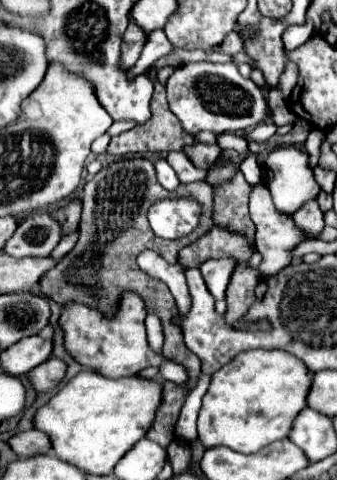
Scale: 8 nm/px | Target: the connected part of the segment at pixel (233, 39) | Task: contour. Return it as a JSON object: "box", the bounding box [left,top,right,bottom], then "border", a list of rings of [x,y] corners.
{"box":[216,33,243,55],"border":[[[228,33],[224,37],[224,41],[216,47],[218,53],[226,53],[226,55],[234,55],[234,53],[243,52],[243,43],[236,33]]]}

